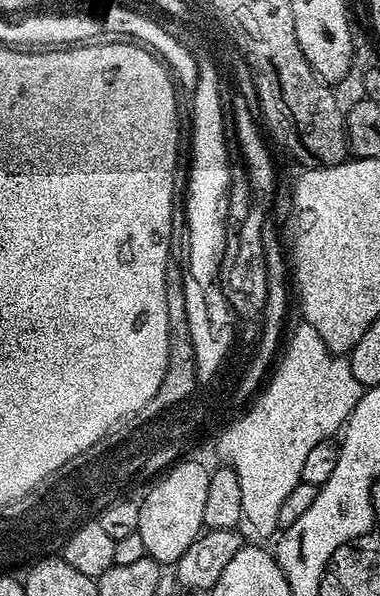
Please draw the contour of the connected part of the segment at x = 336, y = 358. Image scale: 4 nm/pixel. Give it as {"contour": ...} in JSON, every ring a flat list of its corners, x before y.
{"contour":[[298,323,290,342,284,345,284,351,285,347,286,354,283,355,278,370,276,365,264,388,253,398,254,406,239,421,231,420,225,426,217,445,223,462,234,469,236,479,240,479,240,503,245,524,250,524,260,536,272,536,271,538,279,532,280,506,284,499,288,499,292,487,299,485,302,480,304,459,308,456,308,451,312,451,316,443,331,440,345,426,364,392,364,386,358,382,356,375,352,375,349,360,345,356,330,352,324,339,320,339,317,334,316,327]]}

